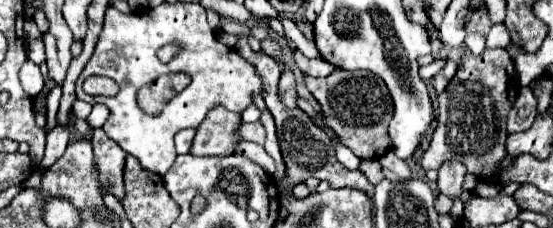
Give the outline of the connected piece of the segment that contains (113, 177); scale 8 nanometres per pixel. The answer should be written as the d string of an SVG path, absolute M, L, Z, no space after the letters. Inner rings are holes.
M102 128L94 130L92 138L94 148L94 168L98 172L98 184L100 190L110 190L120 202L124 198L124 162L126 156L116 142L106 138Z

